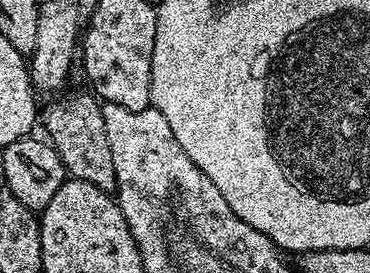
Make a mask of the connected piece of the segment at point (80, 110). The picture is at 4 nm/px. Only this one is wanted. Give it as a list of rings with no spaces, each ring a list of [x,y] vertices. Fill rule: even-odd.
[[[84,92],[50,100],[53,102],[46,109],[44,106],[43,125],[45,121],[45,129],[49,132],[47,140],[65,164],[66,174],[72,180],[86,181],[105,193],[112,194],[117,188],[117,180],[115,163],[111,163],[111,146],[107,143],[107,130],[103,127],[102,102],[92,92]]]

